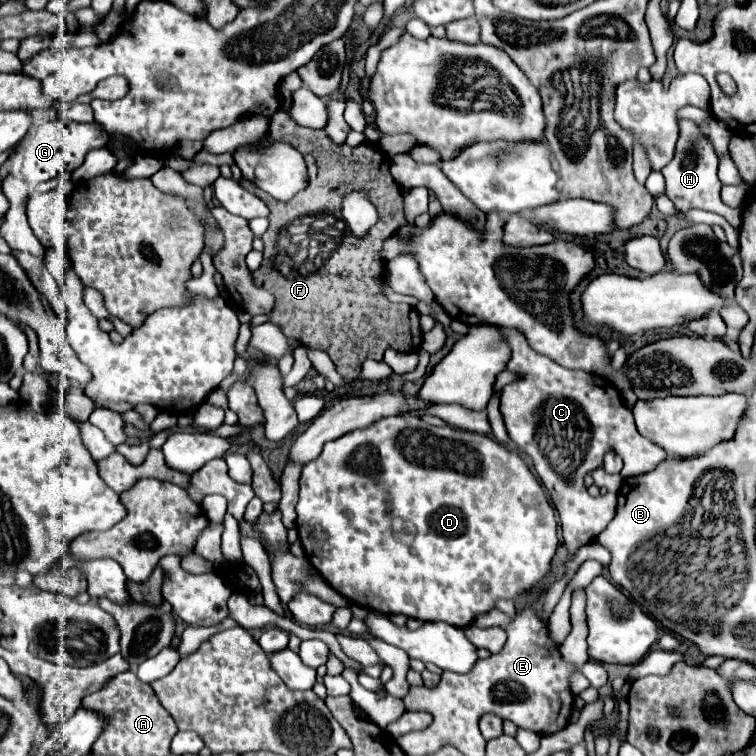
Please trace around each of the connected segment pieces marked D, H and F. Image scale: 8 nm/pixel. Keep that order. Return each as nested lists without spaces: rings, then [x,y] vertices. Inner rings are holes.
[[[389,416],[381,418],[367,428],[347,432],[345,436],[331,440],[323,446],[323,452],[317,460],[311,460],[301,472],[301,490],[297,502],[297,532],[299,542],[303,544],[305,556],[311,560],[311,566],[345,598],[367,608],[379,610],[385,614],[405,614],[409,618],[425,622],[447,622],[457,628],[465,628],[477,614],[489,612],[495,598],[515,598],[531,590],[533,584],[543,578],[549,570],[551,558],[557,550],[557,518],[547,502],[545,490],[539,480],[529,472],[527,464],[517,452],[511,452],[503,444],[497,444],[493,438],[465,432],[453,426],[431,426],[417,416]]]
[[[679,120],[679,140],[675,148],[675,158],[663,168],[665,184],[667,184],[667,196],[673,200],[679,212],[685,212],[689,208],[701,208],[709,212],[717,212],[727,218],[727,222],[733,228],[741,226],[741,216],[737,210],[727,208],[721,198],[721,180],[717,178],[717,168],[719,168],[719,154],[713,148],[711,140],[701,132],[701,128],[693,120]]]
[[[277,110],[271,116],[269,132],[281,134],[279,140],[289,142],[305,158],[313,158],[309,162],[311,174],[309,174],[307,188],[303,192],[295,194],[295,198],[291,198],[289,202],[279,202],[273,196],[267,196],[267,192],[257,188],[251,180],[241,178],[241,186],[245,190],[253,192],[255,196],[259,196],[271,210],[269,228],[261,236],[261,240],[265,242],[263,262],[261,262],[259,270],[255,272],[257,284],[263,284],[263,288],[279,288],[279,292],[275,292],[275,308],[267,314],[269,322],[277,324],[283,330],[283,334],[293,334],[295,340],[301,340],[315,350],[327,352],[329,358],[333,360],[337,372],[345,380],[353,380],[359,374],[359,364],[363,364],[363,360],[367,360],[367,358],[381,360],[383,352],[387,348],[405,350],[405,352],[417,350],[423,342],[423,332],[417,322],[419,312],[407,304],[389,302],[377,286],[377,278],[381,278],[381,272],[385,270],[383,260],[379,258],[379,248],[383,246],[383,242],[389,236],[393,236],[405,224],[403,192],[401,192],[401,186],[393,180],[393,176],[389,172],[389,166],[391,166],[389,156],[377,144],[369,144],[369,142],[363,142],[355,148],[333,146],[331,140],[327,140],[323,130],[305,128],[305,126],[295,124],[287,116],[285,110]],[[355,188],[367,188],[367,192],[371,192],[371,200],[375,200],[375,206],[379,208],[379,218],[381,218],[375,224],[375,230],[371,230],[367,234],[367,238],[363,238],[363,240],[355,240],[355,236],[351,236],[351,230],[347,228],[347,224],[339,212],[345,192],[351,192]],[[413,312],[415,312],[415,338],[413,338],[413,328],[411,328]]]

